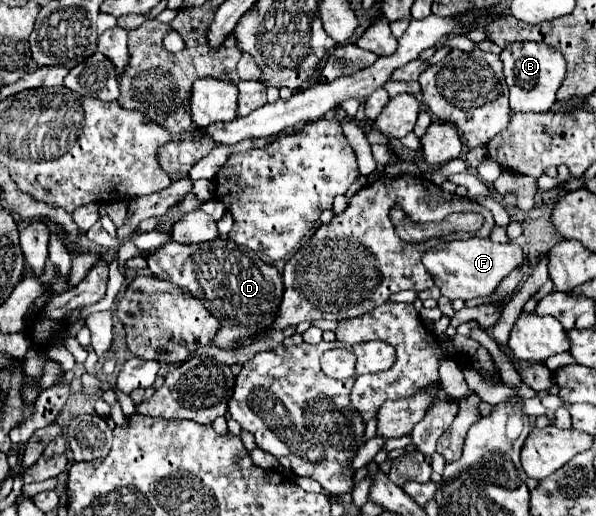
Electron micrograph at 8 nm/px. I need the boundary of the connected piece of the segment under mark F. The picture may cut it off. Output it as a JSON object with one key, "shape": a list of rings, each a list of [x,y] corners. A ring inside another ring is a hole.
{"shape":[[[482,237],[440,243],[434,249],[436,251],[428,249],[422,255],[422,263],[430,271],[436,287],[448,299],[466,301],[466,299],[474,299],[474,297],[488,297],[498,287],[498,283],[524,261],[522,249],[516,243],[494,243],[494,241],[482,239]]]}

